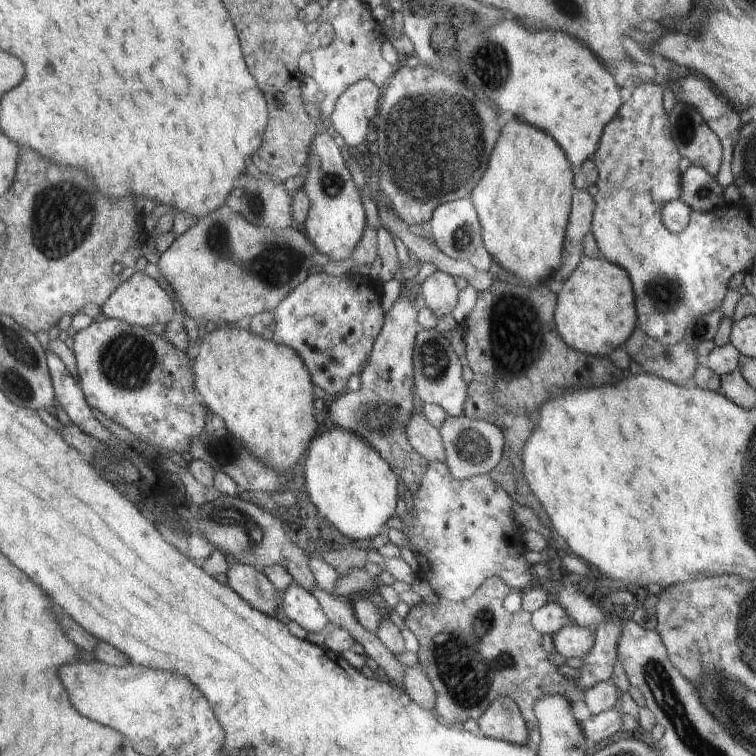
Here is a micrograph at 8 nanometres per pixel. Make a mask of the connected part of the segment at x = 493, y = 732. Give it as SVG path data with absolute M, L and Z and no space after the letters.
M498 697L477 720L485 737L500 739L515 745L528 745L528 732L520 707L510 697Z

